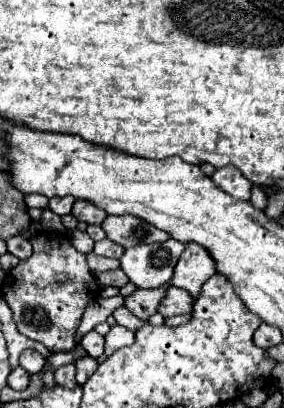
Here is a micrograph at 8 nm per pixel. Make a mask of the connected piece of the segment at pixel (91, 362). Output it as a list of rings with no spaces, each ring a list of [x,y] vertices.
[[[80,356],[74,364],[76,364],[76,380],[78,380],[78,384],[84,384],[98,368],[96,358],[90,358],[90,356]]]

